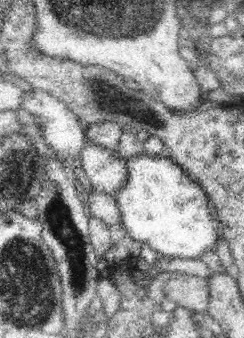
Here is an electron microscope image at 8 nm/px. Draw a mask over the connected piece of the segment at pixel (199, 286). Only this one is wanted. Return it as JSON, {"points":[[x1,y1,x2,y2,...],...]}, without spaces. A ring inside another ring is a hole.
{"points":[[176,274,163,285,164,297,177,307,186,308,197,314,207,313,209,306,209,282,195,275]]}

